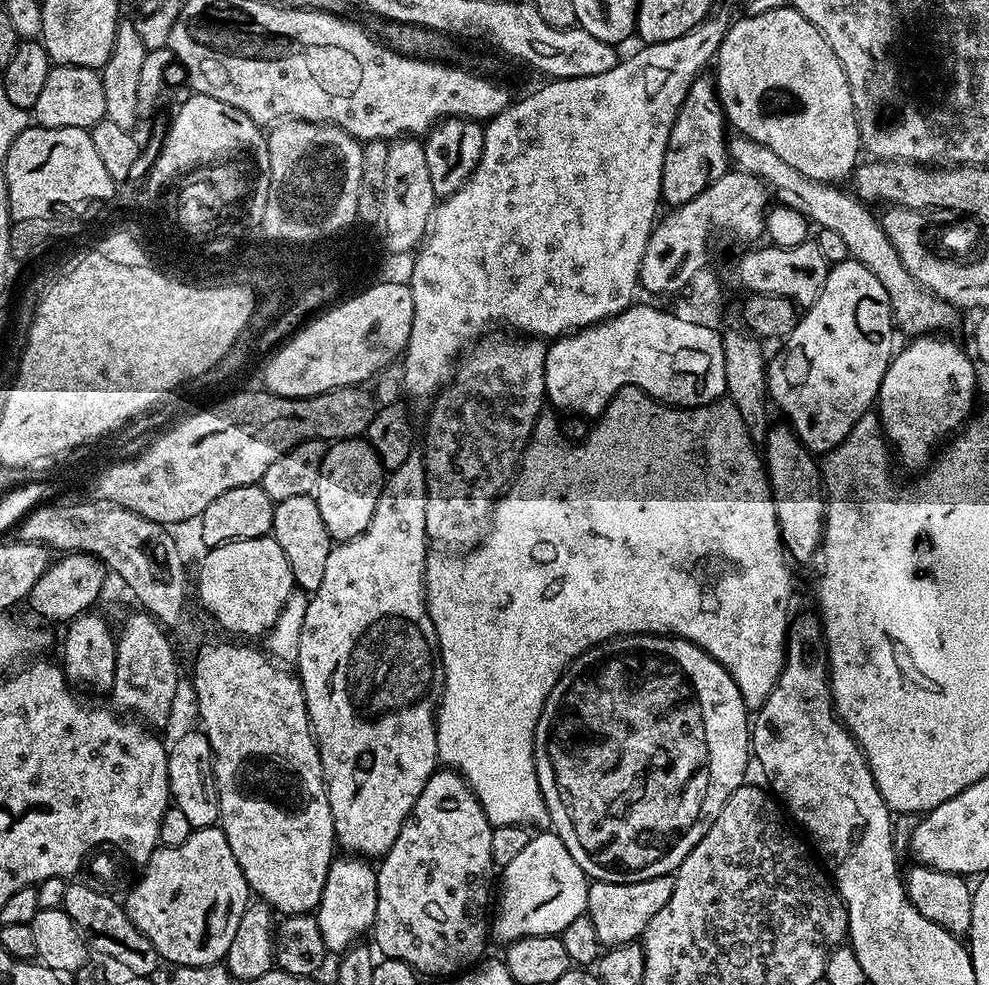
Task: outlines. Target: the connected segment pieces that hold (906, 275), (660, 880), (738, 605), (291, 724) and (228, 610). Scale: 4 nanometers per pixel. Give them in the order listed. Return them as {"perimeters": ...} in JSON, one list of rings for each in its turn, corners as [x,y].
{"perimeters":[[[[736,134],[733,137],[733,140],[731,137],[727,141],[727,146],[728,158],[735,171],[754,174],[764,181],[774,193],[775,199],[776,196],[780,199],[777,201],[783,207],[793,208],[795,212],[807,216],[817,229],[835,230],[846,242],[849,257],[862,262],[862,266],[866,266],[866,270],[870,270],[870,274],[874,274],[874,278],[882,282],[882,287],[890,298],[895,327],[899,331],[901,328],[905,337],[944,334],[947,333],[947,328],[955,326],[957,308],[925,290],[910,274],[910,270],[906,270],[902,258],[898,258],[898,250],[894,250],[890,238],[884,233],[883,225],[872,218],[873,209],[869,205],[850,192],[842,192],[835,183],[806,178],[804,174],[794,170],[794,166],[782,162],[782,158],[774,154],[774,150],[754,142],[749,136]]],[[[671,875],[650,878],[642,882],[606,882],[594,880],[588,885],[588,906],[586,915],[594,922],[594,930],[598,933],[601,945],[615,946],[630,944],[643,937],[646,926],[666,902],[670,902],[670,894],[674,890],[674,879]]],[[[622,388],[608,403],[603,416],[591,425],[588,436],[579,443],[565,440],[561,425],[555,420],[557,417],[552,416],[541,414],[537,418],[532,436],[521,455],[518,471],[500,499],[493,504],[488,533],[479,545],[463,554],[429,555],[424,565],[424,599],[428,602],[428,613],[438,634],[440,662],[444,666],[444,682],[436,710],[436,754],[441,765],[459,772],[467,780],[493,826],[544,826],[549,823],[548,807],[538,786],[536,759],[532,756],[536,727],[550,690],[554,690],[558,678],[572,660],[586,650],[616,636],[675,636],[688,640],[706,650],[710,658],[723,666],[738,686],[744,705],[749,710],[758,710],[780,676],[784,665],[784,645],[788,639],[792,576],[788,573],[789,561],[780,541],[780,528],[776,525],[772,488],[768,484],[761,453],[753,444],[742,422],[742,414],[738,414],[738,406],[734,406],[732,400],[721,398],[701,408],[673,408],[653,400],[640,388]]],[[[204,644],[197,650],[196,657],[192,660],[192,692],[196,695],[196,708],[200,711],[201,722],[204,723],[202,731],[207,736],[212,751],[214,778],[218,786],[220,803],[218,826],[226,834],[226,842],[230,842],[230,850],[234,850],[234,858],[238,858],[238,866],[242,866],[242,874],[246,878],[248,887],[255,895],[257,892],[260,895],[257,897],[277,913],[284,916],[303,916],[315,913],[316,907],[320,905],[322,890],[326,886],[326,876],[338,845],[334,818],[328,801],[328,787],[324,784],[320,752],[316,748],[316,738],[312,735],[312,724],[308,720],[304,691],[299,679],[293,673],[291,676],[284,668],[287,667],[281,666],[264,650],[258,652],[254,648],[239,648],[236,644]]],[[[270,534],[262,538],[246,538],[242,542],[226,542],[217,548],[209,548],[203,553],[205,556],[200,560],[200,573],[194,576],[194,596],[200,599],[200,604],[216,619],[216,624],[220,628],[225,628],[228,632],[233,632],[236,636],[258,636],[265,635],[269,629],[276,624],[276,620],[280,617],[280,612],[283,610],[286,601],[292,595],[295,584],[293,582],[293,571],[290,570],[289,562],[286,560],[286,554],[282,551],[276,539]]]]}

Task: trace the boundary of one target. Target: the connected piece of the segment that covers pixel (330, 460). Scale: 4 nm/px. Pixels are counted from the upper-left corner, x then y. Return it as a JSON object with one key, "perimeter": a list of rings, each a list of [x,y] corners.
{"perimeter":[[[367,439],[337,440],[327,445],[314,495],[318,502],[318,514],[322,514],[322,522],[326,524],[326,530],[333,541],[354,540],[364,533],[366,526],[370,526],[370,518],[374,514],[374,506],[378,506],[385,479],[386,470],[378,454],[368,445]]]}

